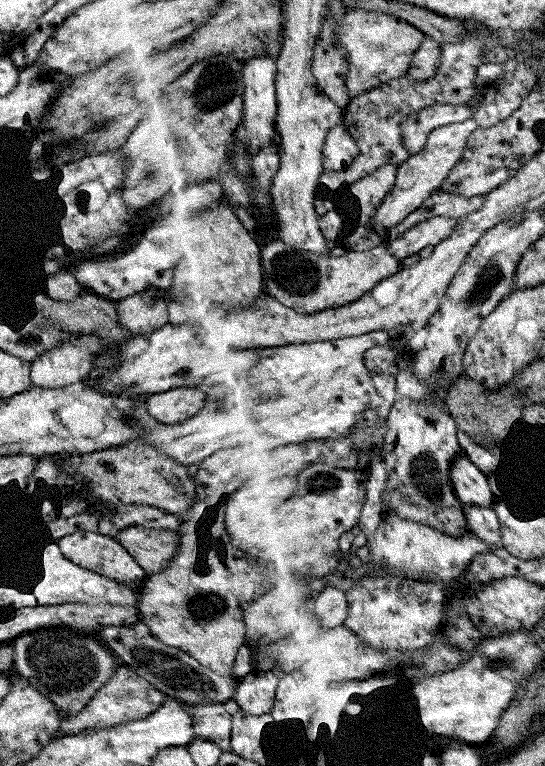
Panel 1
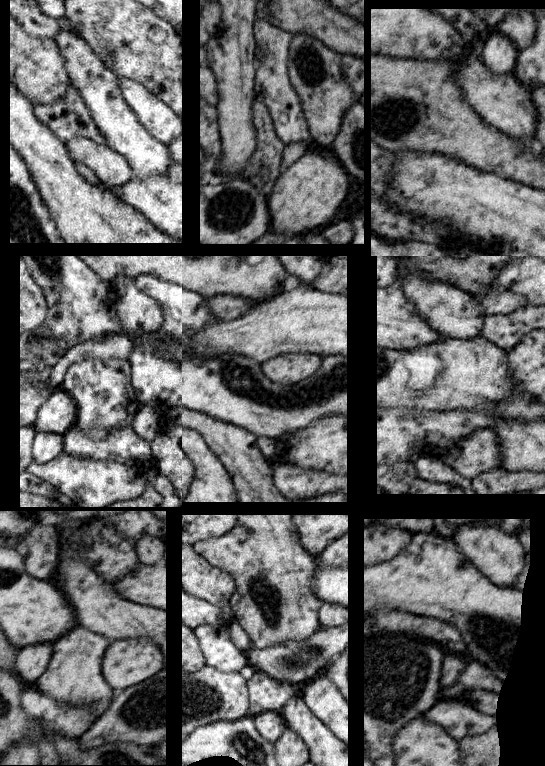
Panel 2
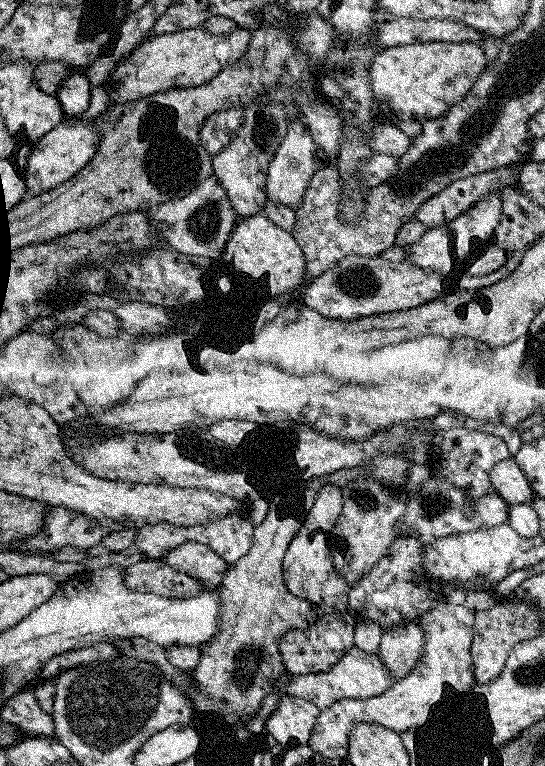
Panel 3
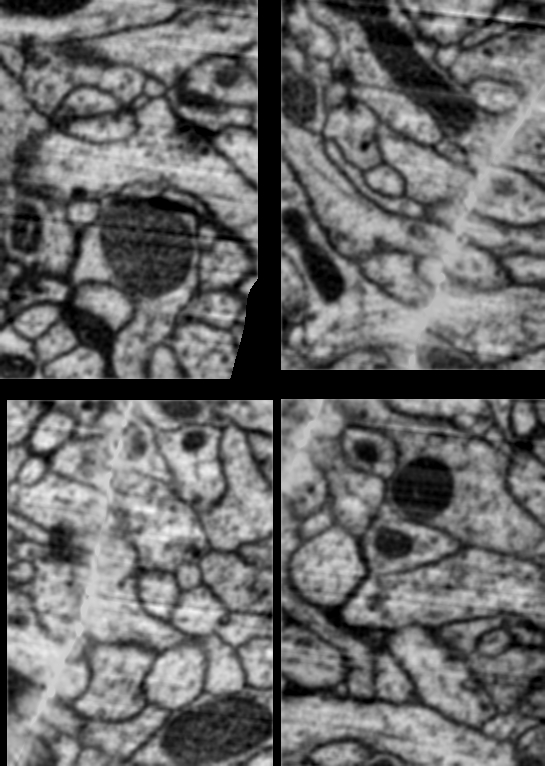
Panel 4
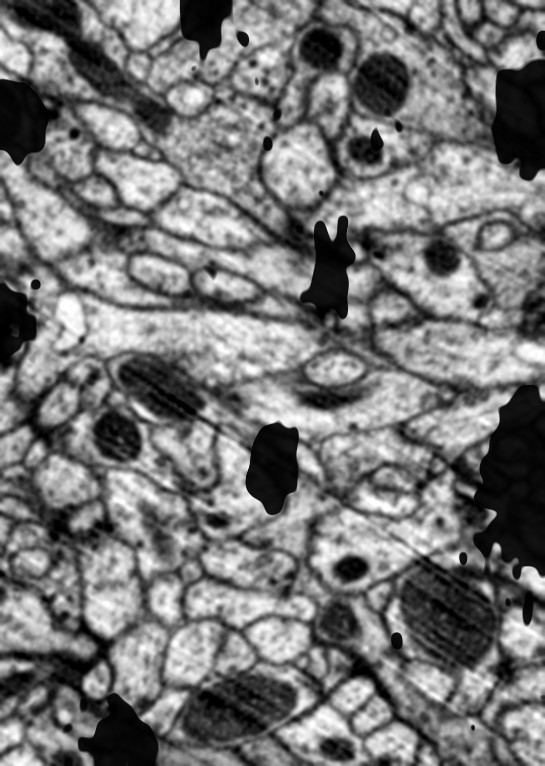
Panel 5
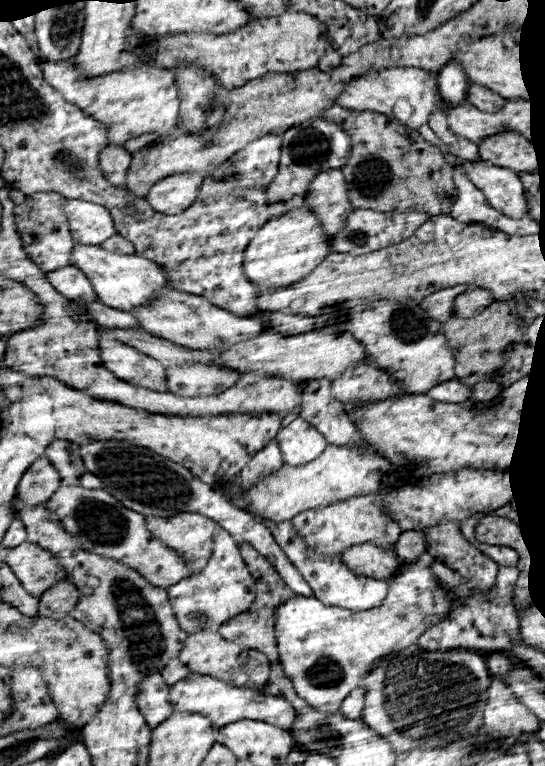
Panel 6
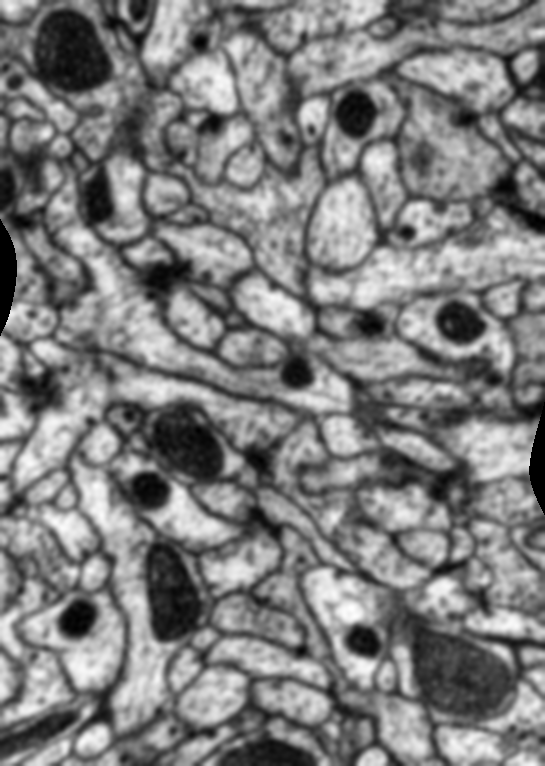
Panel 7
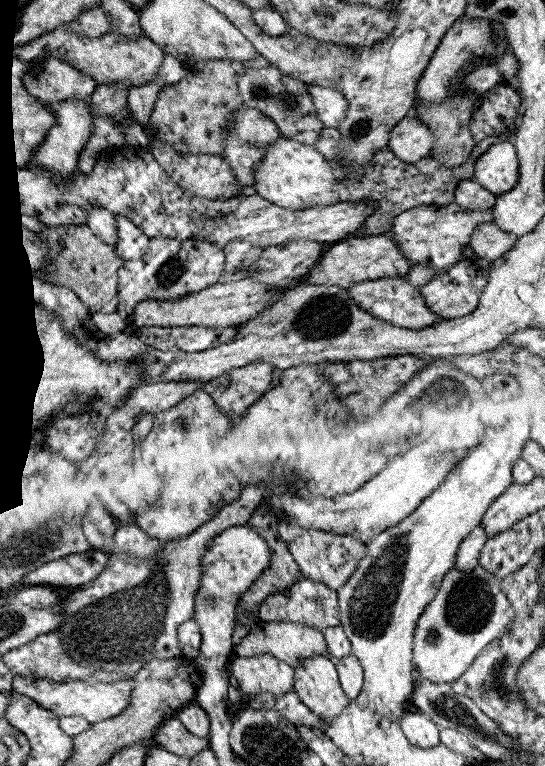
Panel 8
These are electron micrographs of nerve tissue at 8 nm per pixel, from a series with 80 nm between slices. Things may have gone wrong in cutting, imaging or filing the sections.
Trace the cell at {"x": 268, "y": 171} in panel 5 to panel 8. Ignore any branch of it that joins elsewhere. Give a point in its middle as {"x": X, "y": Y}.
{"x": 293, "y": 176}

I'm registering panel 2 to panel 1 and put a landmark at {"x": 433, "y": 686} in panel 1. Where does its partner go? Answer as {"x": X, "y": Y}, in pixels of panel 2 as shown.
{"x": 57, "y": 601}

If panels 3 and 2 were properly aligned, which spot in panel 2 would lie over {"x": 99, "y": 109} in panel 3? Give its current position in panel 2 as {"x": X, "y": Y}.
{"x": 475, "y": 64}

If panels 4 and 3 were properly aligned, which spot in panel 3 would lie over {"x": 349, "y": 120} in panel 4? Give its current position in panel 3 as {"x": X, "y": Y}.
{"x": 520, "y": 203}

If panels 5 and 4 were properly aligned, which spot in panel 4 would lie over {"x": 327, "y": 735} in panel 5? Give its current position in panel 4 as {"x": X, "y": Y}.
{"x": 13, "y": 357}

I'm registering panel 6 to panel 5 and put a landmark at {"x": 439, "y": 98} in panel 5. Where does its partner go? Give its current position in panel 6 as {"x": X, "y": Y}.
{"x": 425, "y": 183}

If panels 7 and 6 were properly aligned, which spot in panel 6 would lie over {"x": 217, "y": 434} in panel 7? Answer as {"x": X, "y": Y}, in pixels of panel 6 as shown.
{"x": 176, "y": 462}

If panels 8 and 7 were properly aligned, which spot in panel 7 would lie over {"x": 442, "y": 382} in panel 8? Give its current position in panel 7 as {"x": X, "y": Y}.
{"x": 186, "y": 415}

